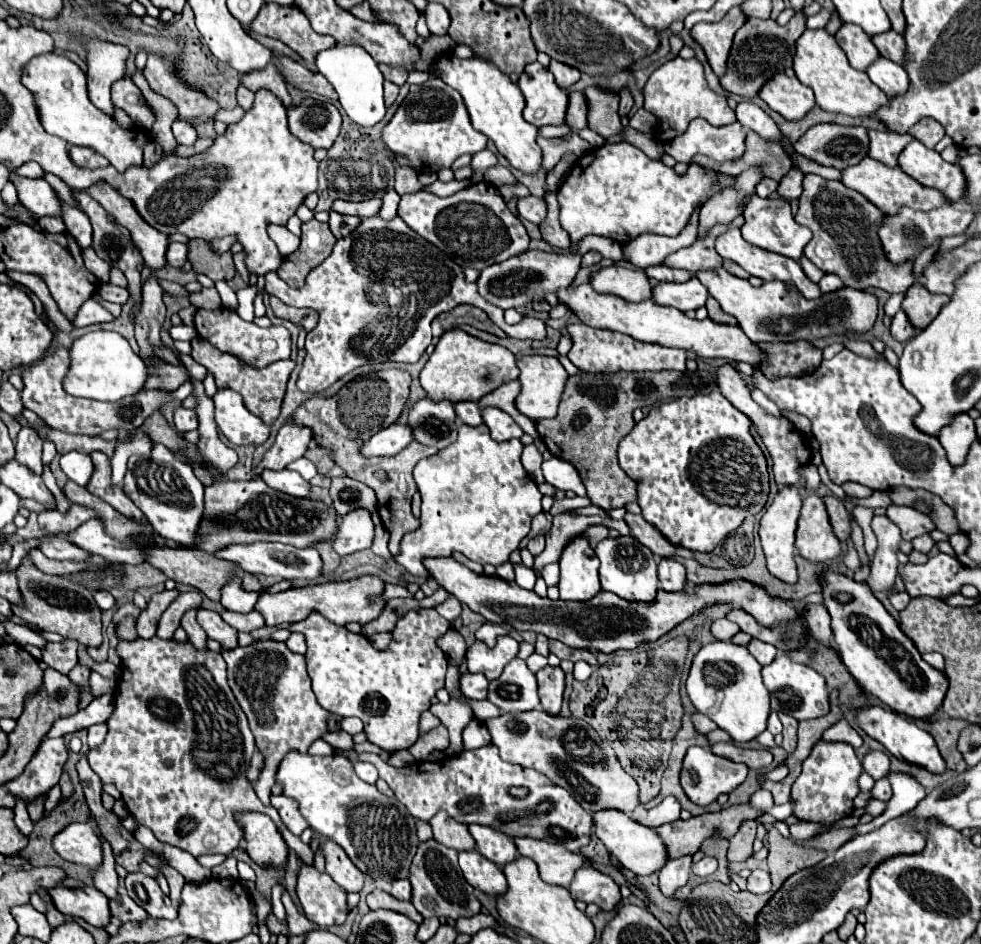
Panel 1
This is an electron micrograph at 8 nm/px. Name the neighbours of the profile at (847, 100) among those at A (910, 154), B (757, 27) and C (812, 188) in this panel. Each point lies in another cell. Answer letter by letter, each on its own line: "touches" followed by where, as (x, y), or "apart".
A: apart
B: touches (795, 48)
C: apart

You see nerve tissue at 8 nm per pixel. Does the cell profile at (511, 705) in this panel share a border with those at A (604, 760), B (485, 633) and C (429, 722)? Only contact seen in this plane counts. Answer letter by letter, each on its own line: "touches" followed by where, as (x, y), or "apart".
A: touches (521, 711)
B: apart
C: apart

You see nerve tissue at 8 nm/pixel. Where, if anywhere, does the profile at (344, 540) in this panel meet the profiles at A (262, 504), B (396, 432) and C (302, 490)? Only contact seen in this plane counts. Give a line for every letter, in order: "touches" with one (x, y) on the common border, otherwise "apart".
A: touches (338, 528)
B: apart
C: apart

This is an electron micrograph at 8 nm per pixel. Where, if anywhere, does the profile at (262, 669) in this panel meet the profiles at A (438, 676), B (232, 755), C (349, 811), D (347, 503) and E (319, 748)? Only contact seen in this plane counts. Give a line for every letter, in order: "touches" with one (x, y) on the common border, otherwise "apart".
A: touches (311, 687)
B: touches (238, 702)
C: touches (283, 758)
D: apart
E: touches (313, 742)

